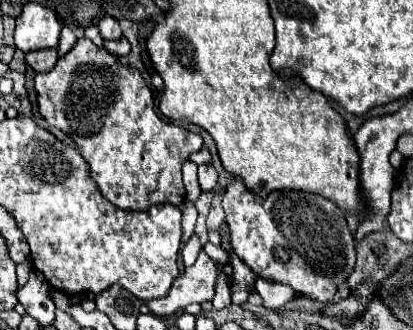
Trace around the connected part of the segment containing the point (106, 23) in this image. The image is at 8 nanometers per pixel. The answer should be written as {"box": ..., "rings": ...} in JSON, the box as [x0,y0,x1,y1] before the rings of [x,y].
{"box":[97,18,121,40],"rings":[[[101,18],[97,28],[103,40],[121,40],[121,28],[115,18]]]}

